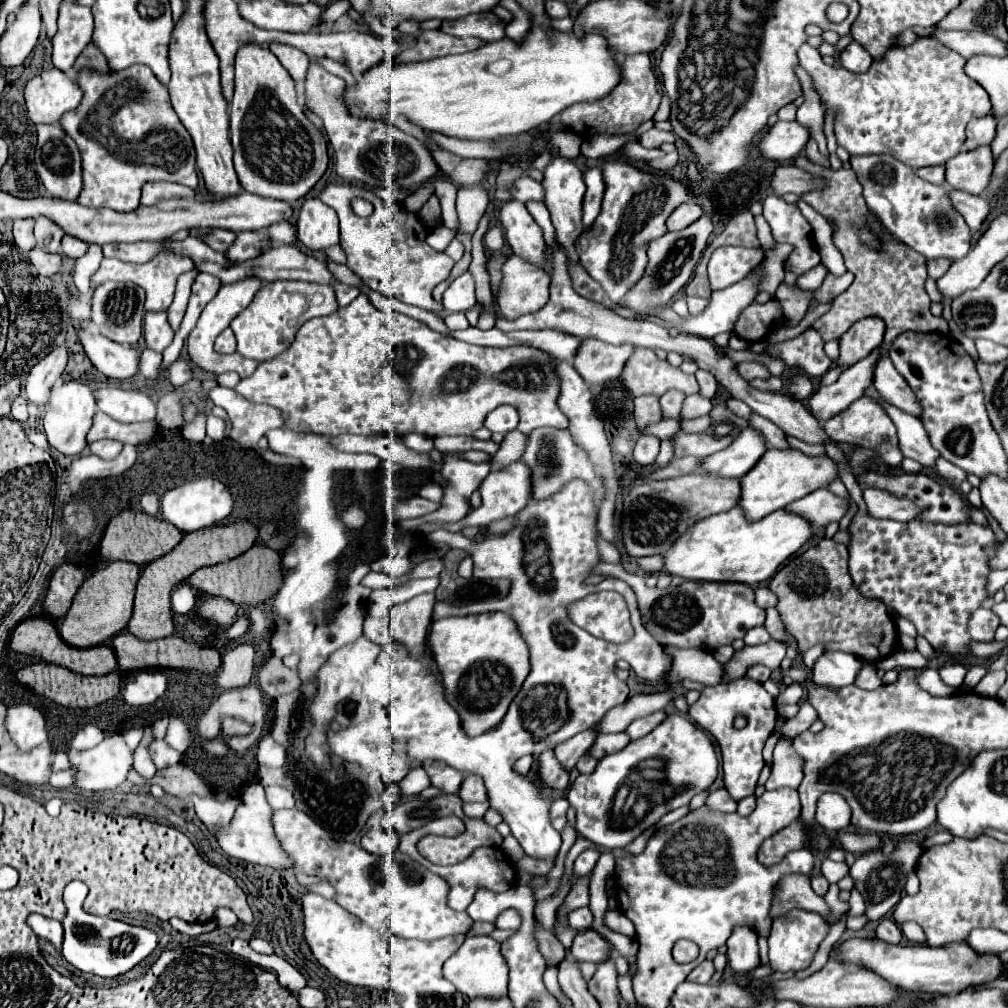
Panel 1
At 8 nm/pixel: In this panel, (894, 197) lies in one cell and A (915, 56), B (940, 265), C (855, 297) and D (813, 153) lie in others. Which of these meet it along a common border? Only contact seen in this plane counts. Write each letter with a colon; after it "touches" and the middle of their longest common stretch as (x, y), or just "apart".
A: touches (886, 154)
B: touches (941, 257)
C: touches (861, 190)
D: apart

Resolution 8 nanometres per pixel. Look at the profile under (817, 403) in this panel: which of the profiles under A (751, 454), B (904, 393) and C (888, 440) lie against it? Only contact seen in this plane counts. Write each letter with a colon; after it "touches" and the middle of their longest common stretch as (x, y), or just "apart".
A: apart
B: touches (873, 368)
C: touches (842, 410)

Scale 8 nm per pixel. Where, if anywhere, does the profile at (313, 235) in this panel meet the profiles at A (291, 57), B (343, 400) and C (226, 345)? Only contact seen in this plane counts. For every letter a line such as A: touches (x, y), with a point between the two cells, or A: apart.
A: apart
B: apart
C: apart

